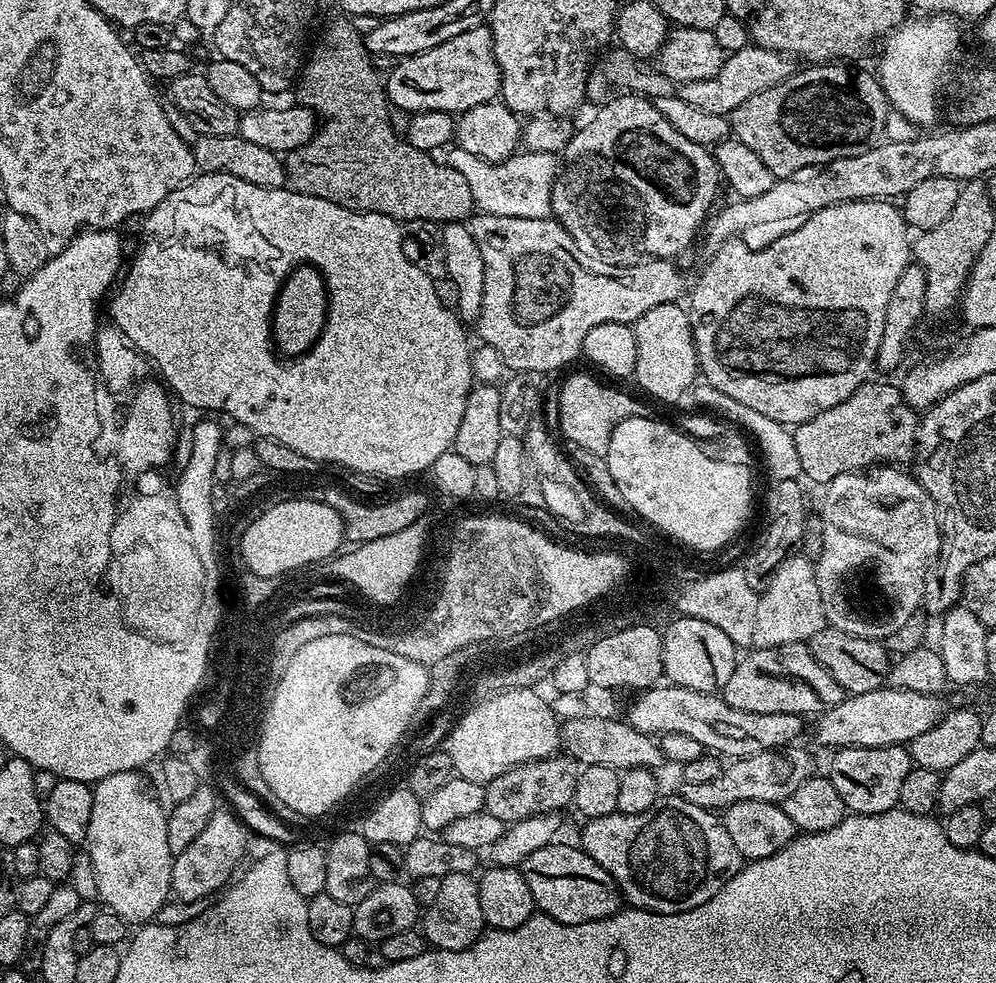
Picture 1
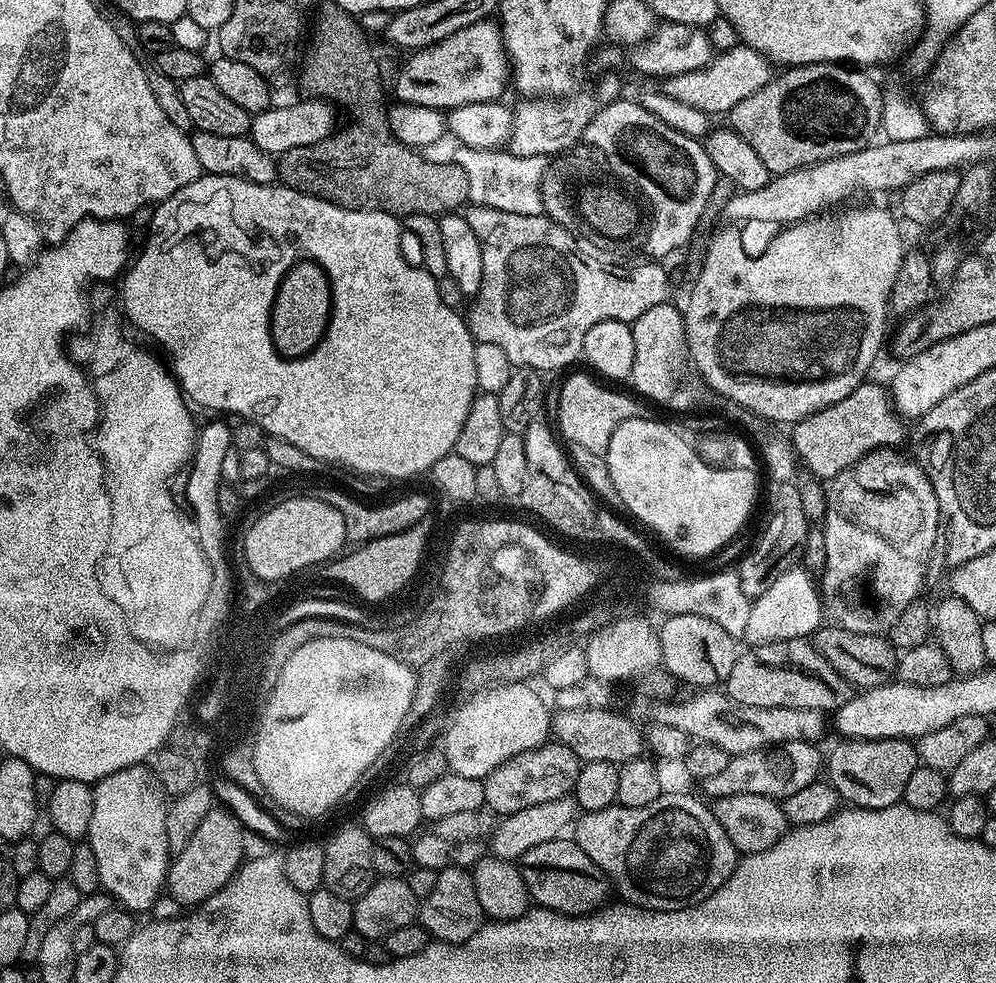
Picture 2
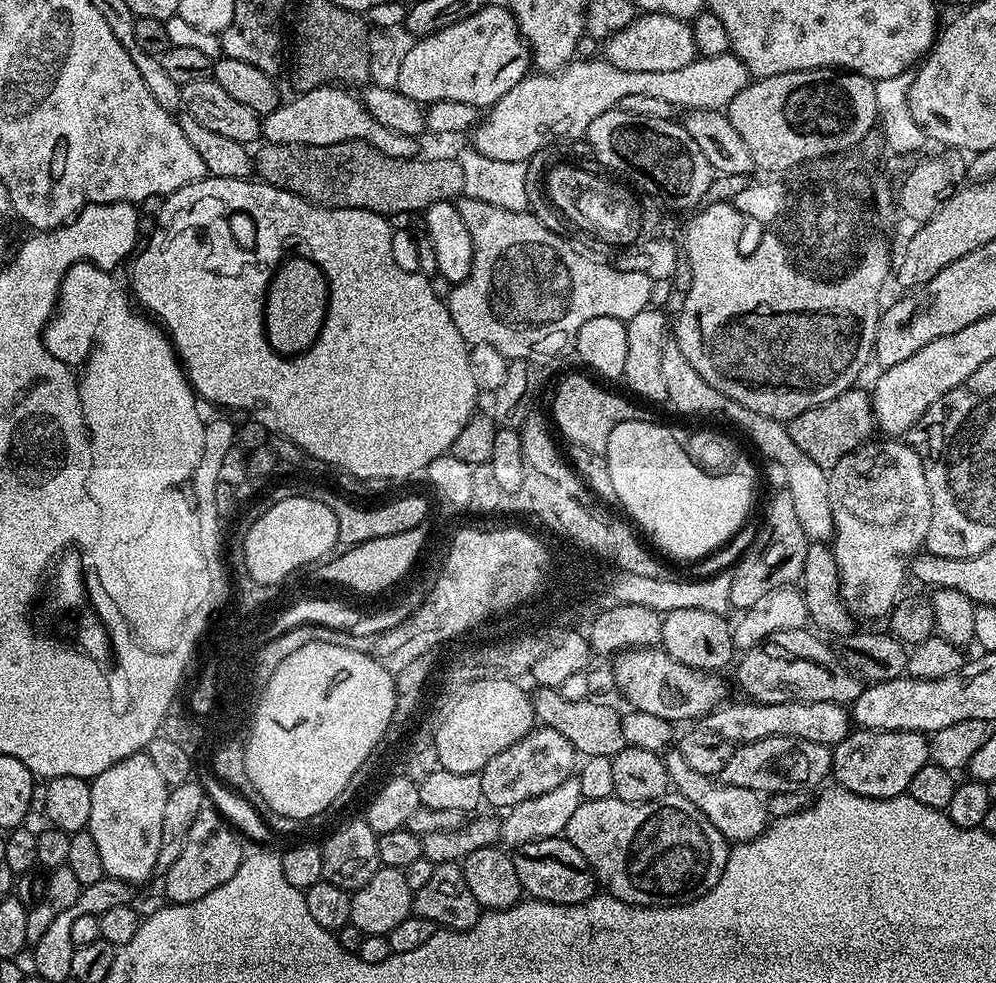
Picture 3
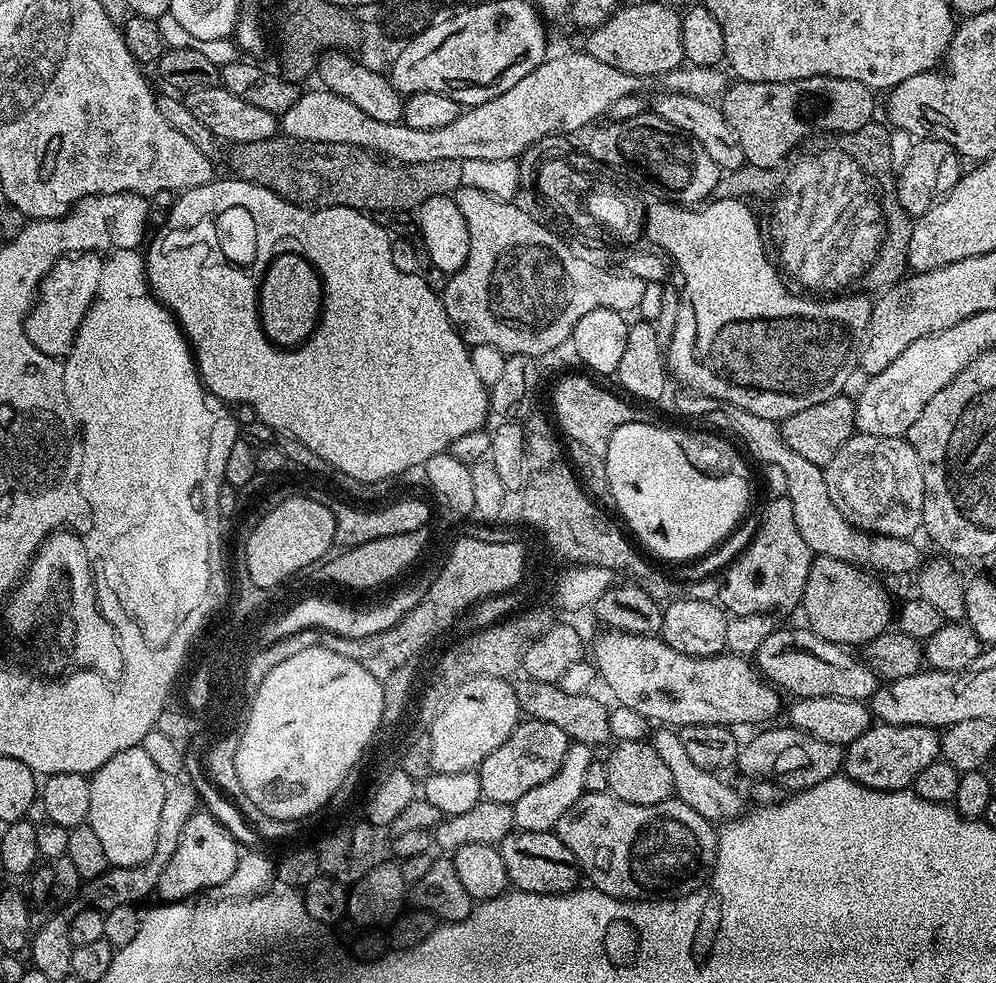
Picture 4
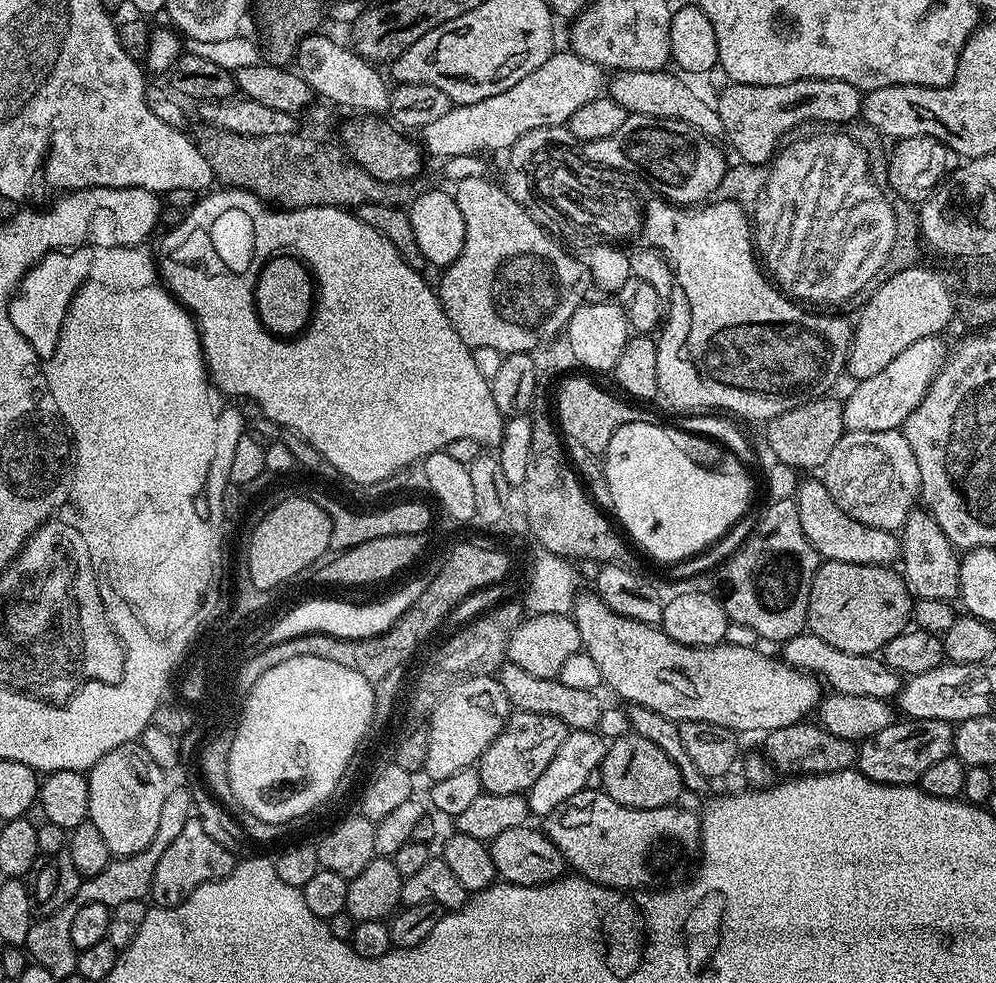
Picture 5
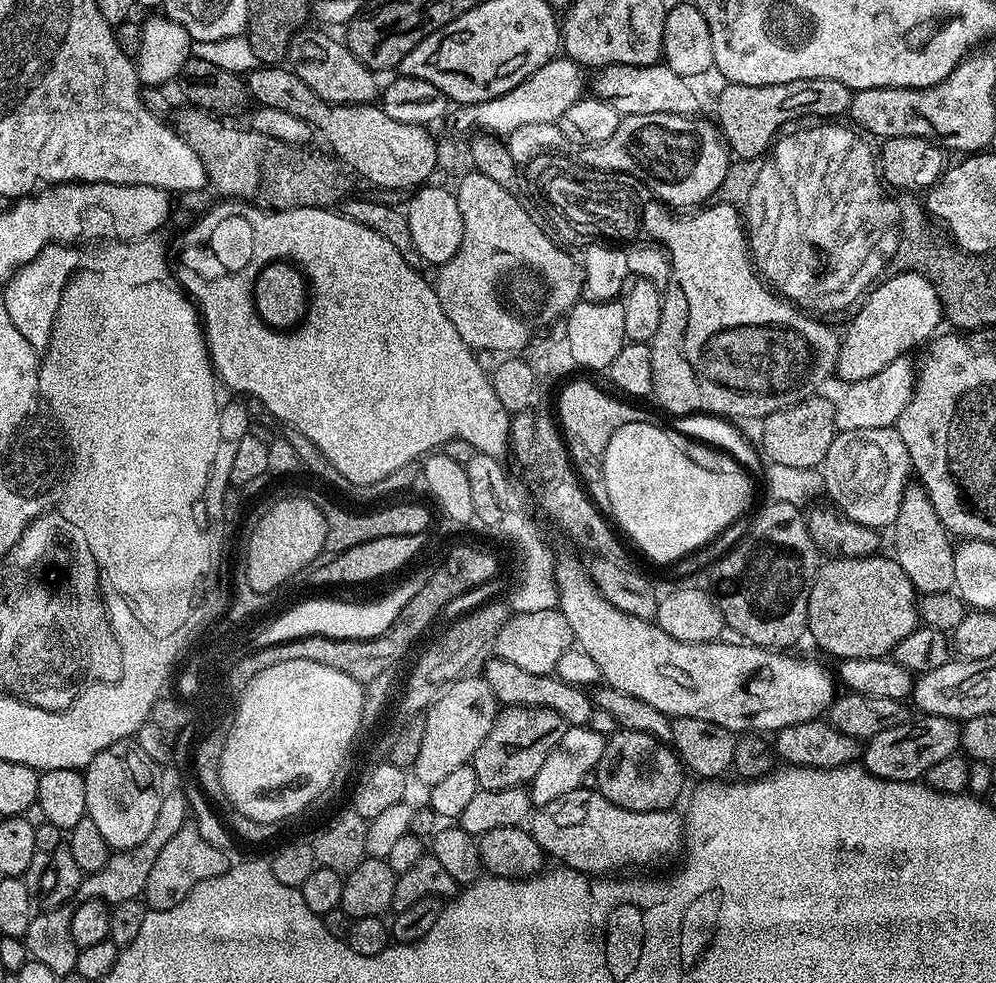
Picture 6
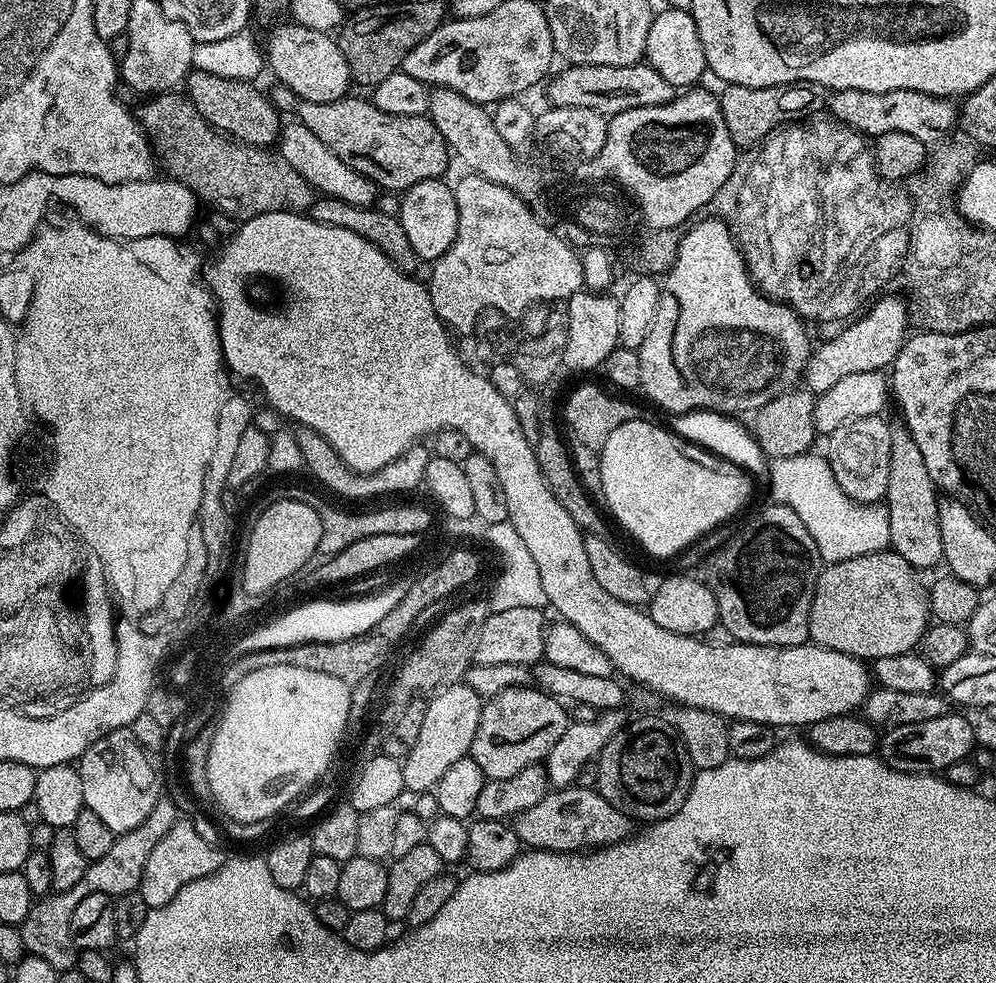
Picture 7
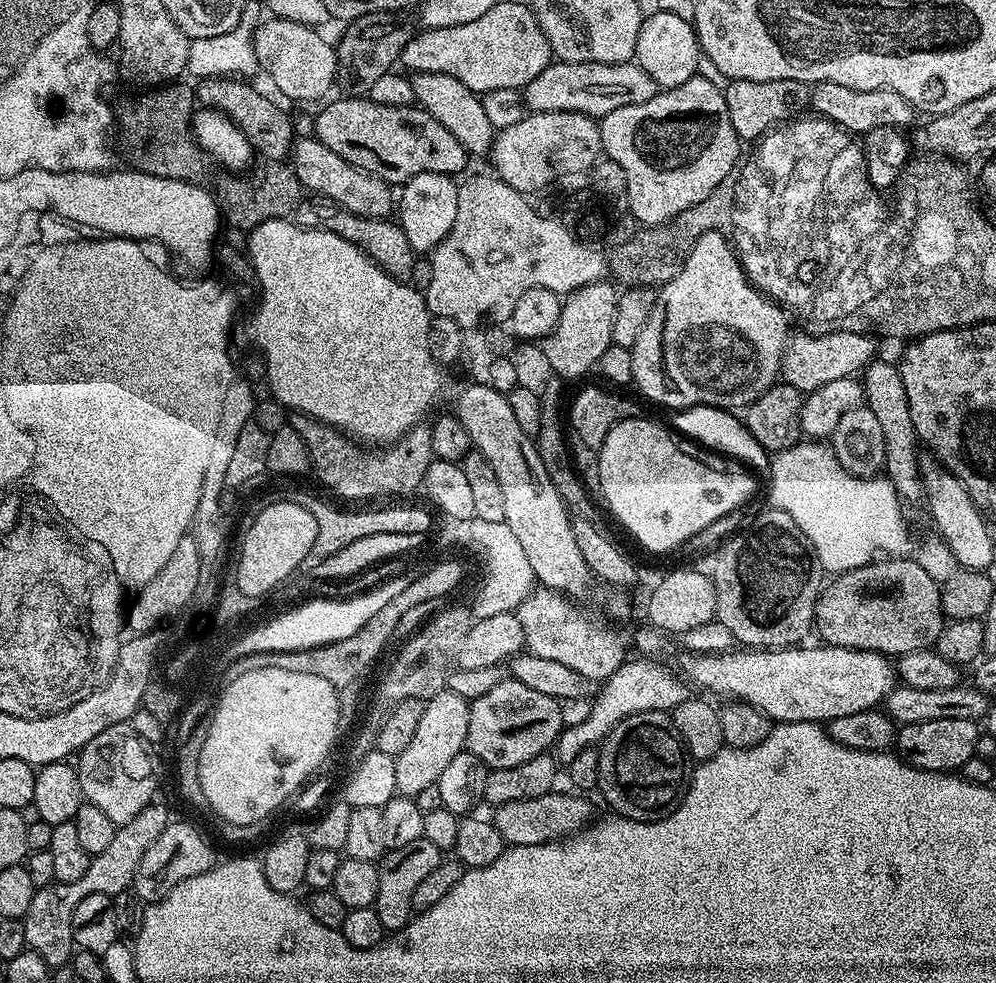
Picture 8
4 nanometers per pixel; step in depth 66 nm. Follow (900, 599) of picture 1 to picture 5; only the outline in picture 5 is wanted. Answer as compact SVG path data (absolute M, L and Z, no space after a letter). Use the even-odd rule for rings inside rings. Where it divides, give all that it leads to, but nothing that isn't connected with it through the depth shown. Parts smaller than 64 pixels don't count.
M900 430L845 431L838 446L830 450L822 469L830 498L858 522L875 528L899 530L914 511L912 504L921 495L918 462L910 442Z

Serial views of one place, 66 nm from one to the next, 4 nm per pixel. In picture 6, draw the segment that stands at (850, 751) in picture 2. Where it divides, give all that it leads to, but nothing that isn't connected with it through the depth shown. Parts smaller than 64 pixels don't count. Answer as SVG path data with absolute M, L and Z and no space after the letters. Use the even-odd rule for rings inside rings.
M927 714L917 717L917 720L916 717L909 718L898 726L890 726L890 730L882 730L882 734L874 734L866 741L862 763L873 776L881 776L887 780L919 781L927 777L930 766L961 751L961 725L957 721Z

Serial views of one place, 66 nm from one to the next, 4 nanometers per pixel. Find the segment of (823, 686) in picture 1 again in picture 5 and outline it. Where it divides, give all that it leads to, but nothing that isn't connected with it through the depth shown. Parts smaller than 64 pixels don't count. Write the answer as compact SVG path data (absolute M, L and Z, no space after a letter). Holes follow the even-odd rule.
M801 634L785 640L782 648L784 648L783 663L797 668L800 672L812 673L827 687L829 684L829 689L832 692L862 694L866 698L878 698L887 701L899 697L902 677L889 664L885 664L879 655L846 654L842 650L834 650L834 646L830 646L828 642L822 642L822 638L811 634Z

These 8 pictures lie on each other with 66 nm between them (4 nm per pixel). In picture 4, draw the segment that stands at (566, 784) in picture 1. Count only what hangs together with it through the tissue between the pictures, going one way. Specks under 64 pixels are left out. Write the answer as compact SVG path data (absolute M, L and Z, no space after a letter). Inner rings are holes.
M531 718L521 719L516 729L510 734L510 738L506 738L506 742L502 742L502 746L498 746L498 750L494 750L494 754L487 756L479 766L483 799L513 805L518 802L518 798L522 798L522 794L526 794L526 790L534 790L534 786L542 786L542 782L550 782L550 778L558 774L562 760L566 758L569 743L568 736L562 734L562 730L554 726L554 722L542 722Z

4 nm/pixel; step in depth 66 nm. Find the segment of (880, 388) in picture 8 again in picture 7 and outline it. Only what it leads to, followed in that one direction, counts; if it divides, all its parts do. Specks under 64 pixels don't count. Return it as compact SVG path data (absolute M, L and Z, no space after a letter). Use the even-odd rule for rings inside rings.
M903 426L892 428L892 441L890 442L890 482L888 483L888 495L886 497L886 511L888 514L888 542L891 551L896 552L906 562L910 562L913 568L925 570L938 565L944 559L942 550L942 530L938 526L938 489L936 483L930 478L926 470L926 462L922 462L922 454L914 443L914 438Z

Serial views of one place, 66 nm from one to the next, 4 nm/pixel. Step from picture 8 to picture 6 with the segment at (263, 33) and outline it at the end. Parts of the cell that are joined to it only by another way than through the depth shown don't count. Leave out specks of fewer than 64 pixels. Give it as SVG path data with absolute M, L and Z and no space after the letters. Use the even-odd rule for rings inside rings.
M297 31L288 43L286 60L296 76L328 104L367 104L378 96L377 77L338 39L331 40L327 31Z

